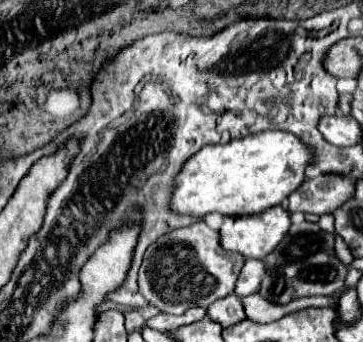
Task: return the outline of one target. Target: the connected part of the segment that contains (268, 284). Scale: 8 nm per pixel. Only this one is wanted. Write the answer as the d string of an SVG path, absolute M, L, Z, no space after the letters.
M303 221L299 225L291 225L281 245L277 245L277 249L269 253L269 257L263 257L267 273L257 293L277 305L285 305L297 297L337 293L345 283L347 269L335 257L333 245L335 245L335 239L329 233L323 233L317 223Z

